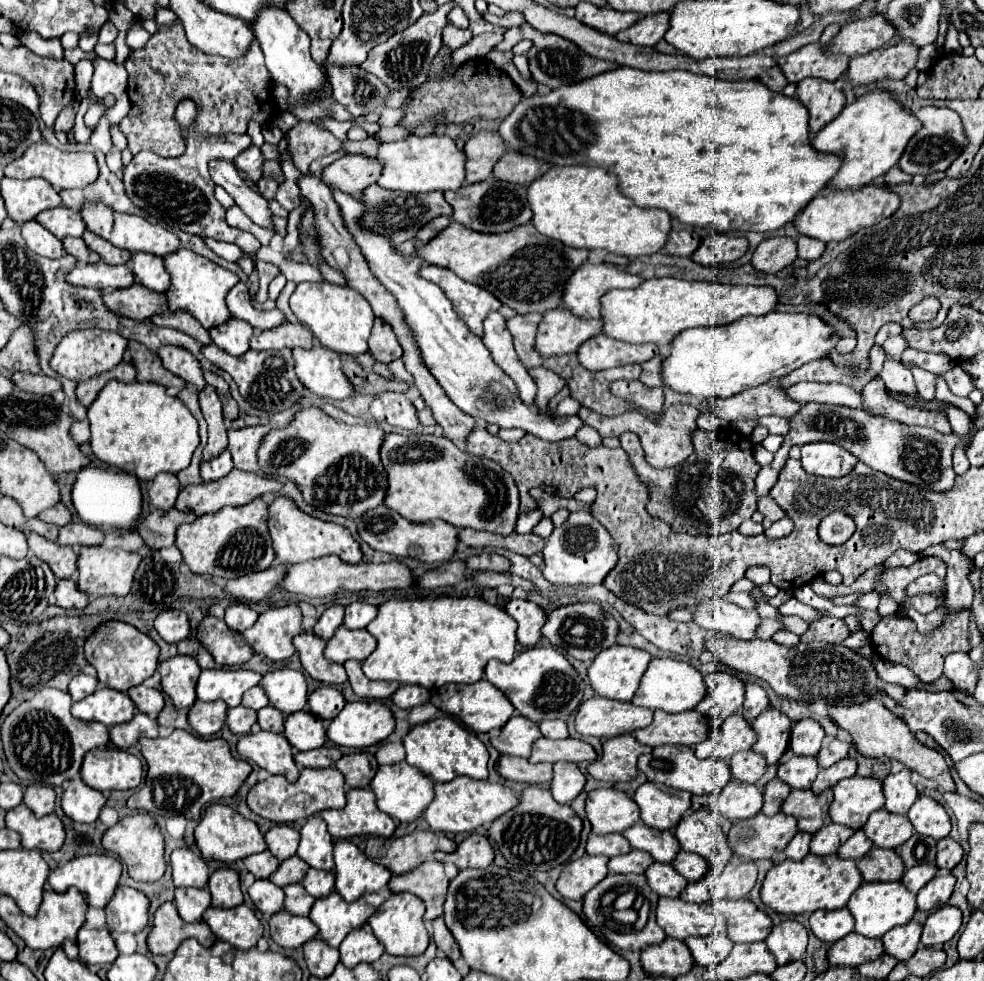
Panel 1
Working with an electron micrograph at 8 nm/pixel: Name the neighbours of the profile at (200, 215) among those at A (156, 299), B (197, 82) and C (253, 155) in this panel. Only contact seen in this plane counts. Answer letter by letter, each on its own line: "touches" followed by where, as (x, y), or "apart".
A: apart
B: touches (184, 133)
C: touches (242, 151)

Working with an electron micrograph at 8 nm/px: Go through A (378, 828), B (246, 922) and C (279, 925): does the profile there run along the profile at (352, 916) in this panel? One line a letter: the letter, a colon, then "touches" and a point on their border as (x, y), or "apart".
A: apart
B: apart
C: touches (315, 925)

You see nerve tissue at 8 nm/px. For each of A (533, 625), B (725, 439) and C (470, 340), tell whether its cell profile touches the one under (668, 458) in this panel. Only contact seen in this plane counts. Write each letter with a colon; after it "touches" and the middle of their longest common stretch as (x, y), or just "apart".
A: apart
B: touches (644, 451)
C: touches (580, 419)

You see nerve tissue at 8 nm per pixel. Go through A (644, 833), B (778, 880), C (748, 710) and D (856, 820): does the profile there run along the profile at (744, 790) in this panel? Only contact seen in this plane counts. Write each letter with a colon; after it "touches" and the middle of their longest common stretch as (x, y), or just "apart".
A: apart
B: apart
C: apart
D: apart

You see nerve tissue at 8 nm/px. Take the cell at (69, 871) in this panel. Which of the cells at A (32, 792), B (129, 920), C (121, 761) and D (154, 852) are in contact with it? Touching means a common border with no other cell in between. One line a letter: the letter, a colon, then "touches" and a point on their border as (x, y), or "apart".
A: apart
B: touches (111, 897)
C: apart
D: touches (116, 857)

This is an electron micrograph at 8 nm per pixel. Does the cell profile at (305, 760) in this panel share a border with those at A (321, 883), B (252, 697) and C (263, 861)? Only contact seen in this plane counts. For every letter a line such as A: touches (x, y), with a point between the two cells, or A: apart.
A: apart
B: apart
C: apart

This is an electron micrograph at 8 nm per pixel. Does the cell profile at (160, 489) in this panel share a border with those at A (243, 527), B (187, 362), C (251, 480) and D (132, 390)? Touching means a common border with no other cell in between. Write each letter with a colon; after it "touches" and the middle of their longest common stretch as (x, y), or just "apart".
A: apart
B: apart
C: touches (177, 496)
D: touches (160, 473)

